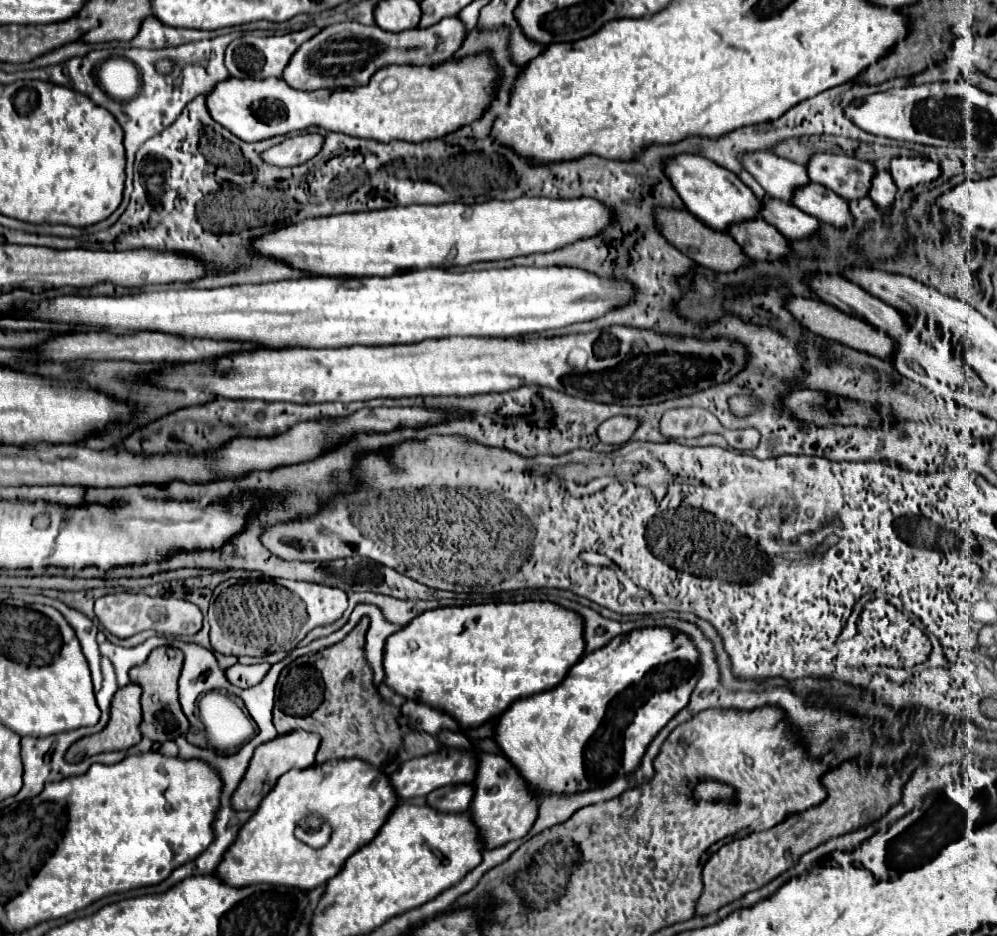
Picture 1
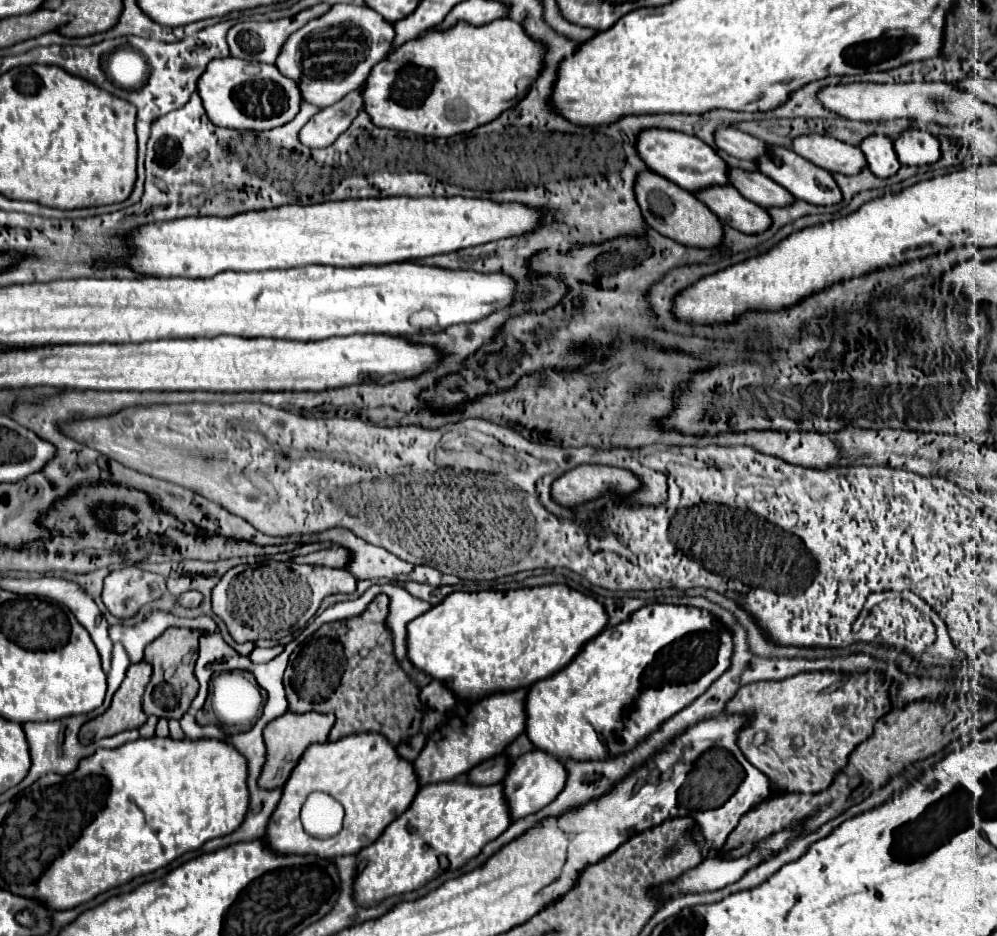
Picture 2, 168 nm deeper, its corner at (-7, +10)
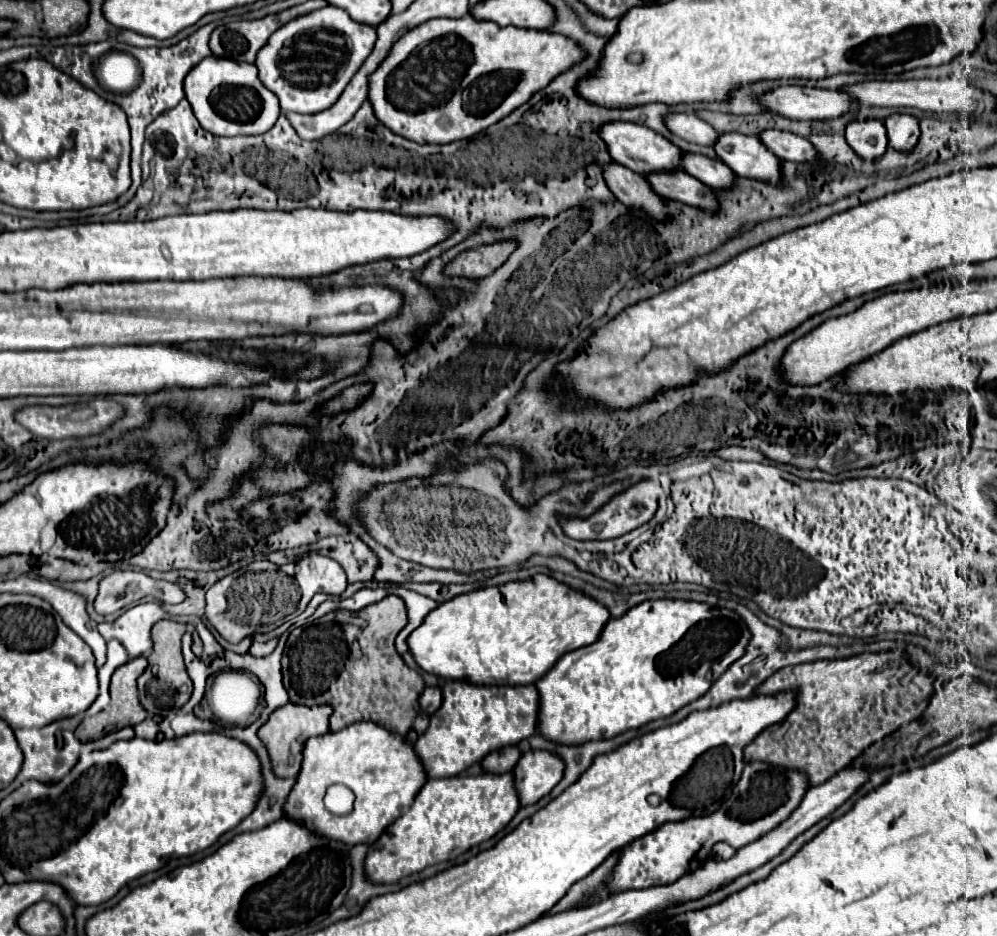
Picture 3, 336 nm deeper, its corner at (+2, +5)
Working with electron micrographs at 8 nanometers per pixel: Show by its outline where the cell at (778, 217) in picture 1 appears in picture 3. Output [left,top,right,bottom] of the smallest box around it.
[681,153,735,189]

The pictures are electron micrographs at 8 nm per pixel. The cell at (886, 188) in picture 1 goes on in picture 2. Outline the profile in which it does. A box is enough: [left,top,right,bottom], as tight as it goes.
[860,136,900,178]

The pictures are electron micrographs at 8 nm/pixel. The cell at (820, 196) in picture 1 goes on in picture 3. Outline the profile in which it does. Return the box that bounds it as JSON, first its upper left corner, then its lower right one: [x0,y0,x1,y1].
[713,133,779,183]

